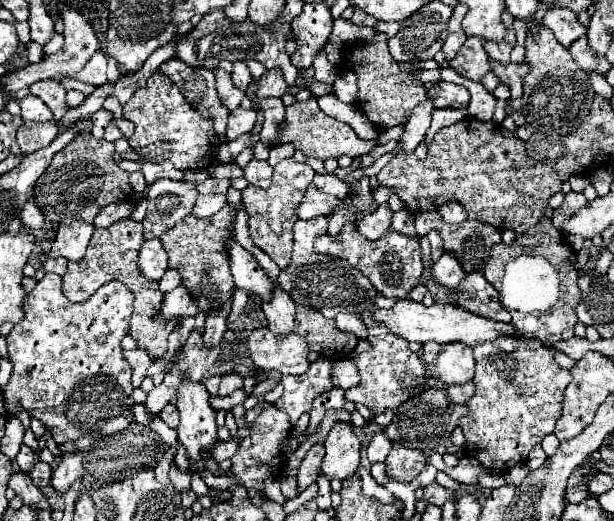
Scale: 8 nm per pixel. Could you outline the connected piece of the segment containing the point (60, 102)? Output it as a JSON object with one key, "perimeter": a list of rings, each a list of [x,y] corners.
{"perimeter":[[[45,79],[45,81],[37,81],[37,83],[33,83],[31,87],[29,87],[29,91],[33,93],[33,95],[37,95],[51,111],[53,111],[53,115],[55,115],[55,119],[59,121],[59,119],[63,119],[63,113],[67,111],[67,91],[63,89],[63,85],[61,83],[57,83],[57,81],[51,81],[51,79]]]}

